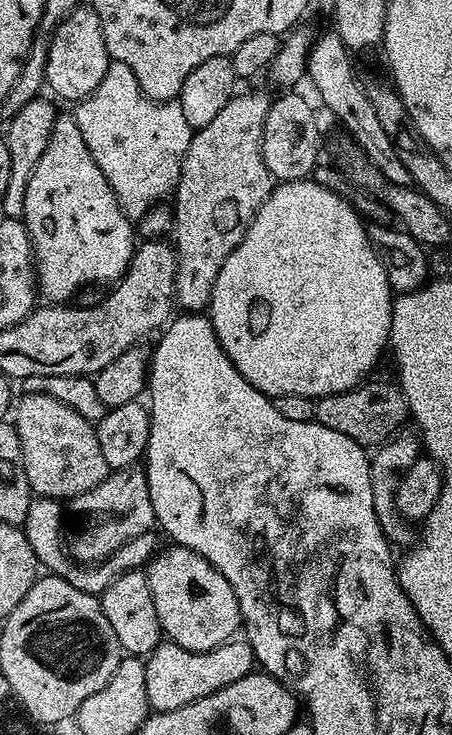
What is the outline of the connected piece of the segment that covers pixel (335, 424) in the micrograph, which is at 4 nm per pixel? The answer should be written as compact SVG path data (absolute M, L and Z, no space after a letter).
M365 382L348 392L319 397L316 400L315 423L338 430L338 434L346 434L346 438L354 438L354 442L358 442L365 450L375 450L385 444L407 425L404 423L409 423L408 403L395 383L372 383Z

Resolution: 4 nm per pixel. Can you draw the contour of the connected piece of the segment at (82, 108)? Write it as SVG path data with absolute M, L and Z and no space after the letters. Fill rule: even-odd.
M112 60L108 65L102 82L86 99L75 105L74 115L78 122L78 130L82 130L82 138L86 138L86 146L98 162L98 170L106 174L106 182L116 192L118 202L128 219L139 222L151 208L159 205L163 196L171 197L176 191L176 183L180 180L180 171L186 150L190 146L194 129L186 122L182 114L182 106L178 102L161 102L152 100L138 86L138 78L134 78L134 70L122 62ZM156 144L172 144L172 156L164 148Z

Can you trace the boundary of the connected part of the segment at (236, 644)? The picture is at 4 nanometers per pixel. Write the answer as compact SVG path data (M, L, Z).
M244 638L230 639L209 652L191 652L177 644L161 642L144 660L148 707L152 712L178 710L178 706L186 706L198 698L206 698L206 694L214 694L214 690L222 690L222 686L230 686L230 682L238 682L238 678L253 671L255 664L256 655Z

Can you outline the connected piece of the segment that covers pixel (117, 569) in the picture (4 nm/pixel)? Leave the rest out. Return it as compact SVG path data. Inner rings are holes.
M33 499L22 527L26 538L30 542L30 550L34 550L34 554L36 555L37 565L44 567L45 564L48 567L45 569L51 575L62 577L66 582L78 586L78 590L82 590L83 592L91 592L93 594L105 592L120 577L121 572L135 572L143 569L158 551L158 545L156 545L157 533L150 531L138 538L134 538L130 542L126 542L120 547L119 552L110 554L98 564L85 566L79 562L73 562L66 551L62 532L60 536L60 512L62 516L62 504L59 500Z

